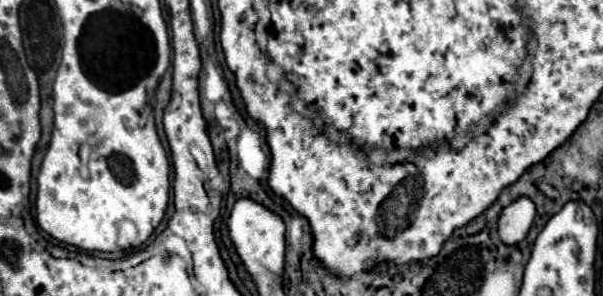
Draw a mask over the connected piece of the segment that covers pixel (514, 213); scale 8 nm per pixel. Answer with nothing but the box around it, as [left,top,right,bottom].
[498,197,536,245]

